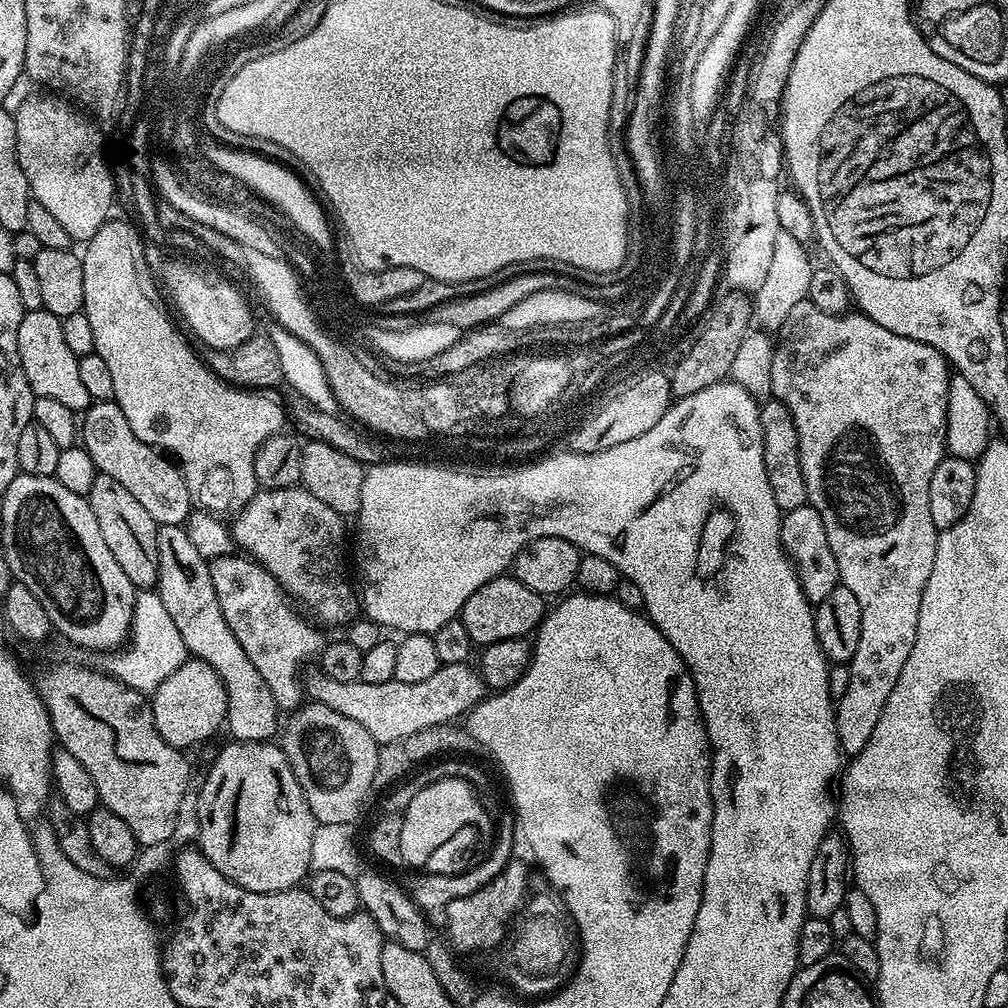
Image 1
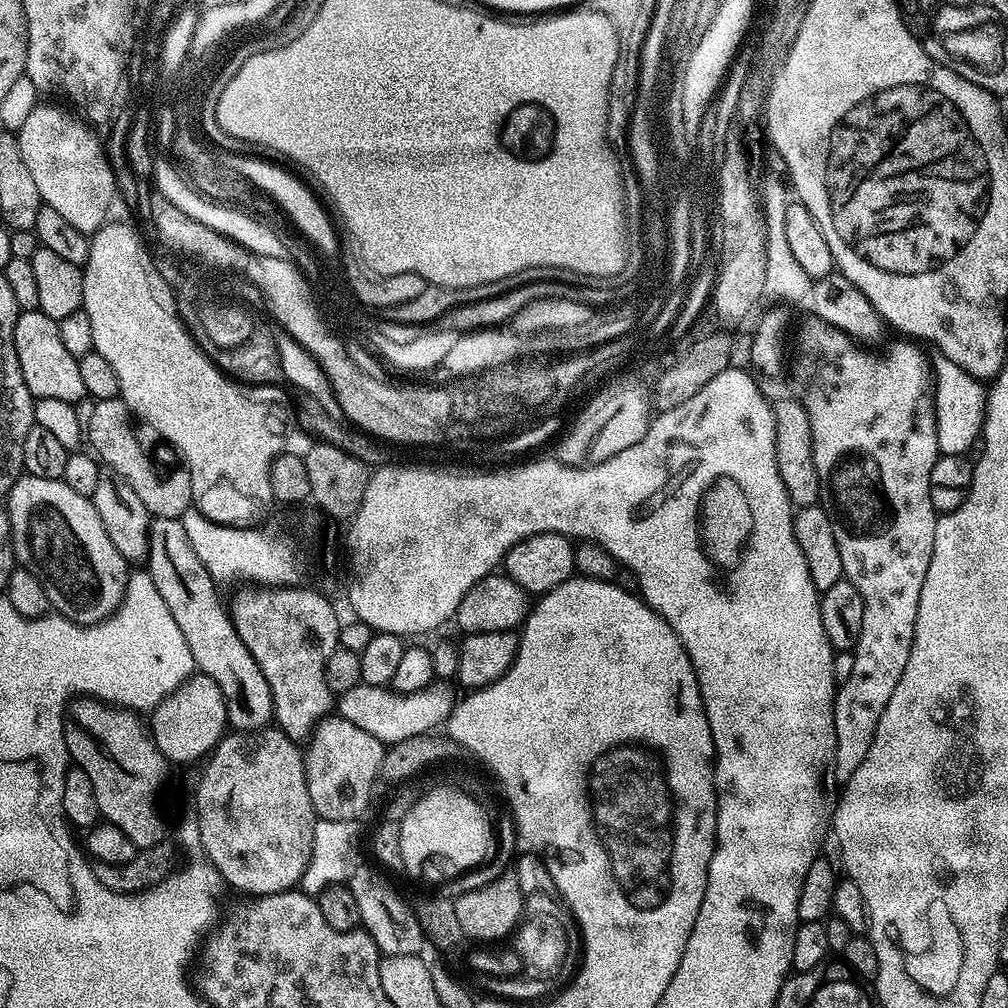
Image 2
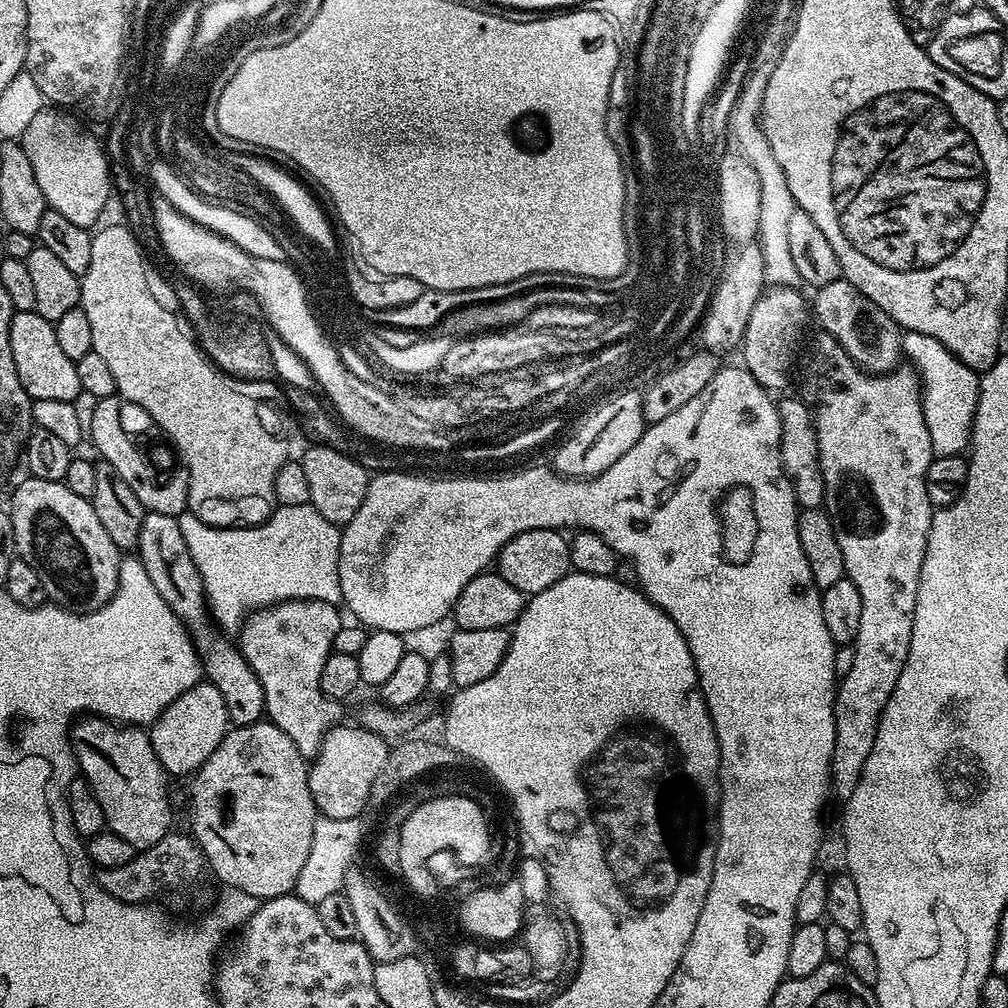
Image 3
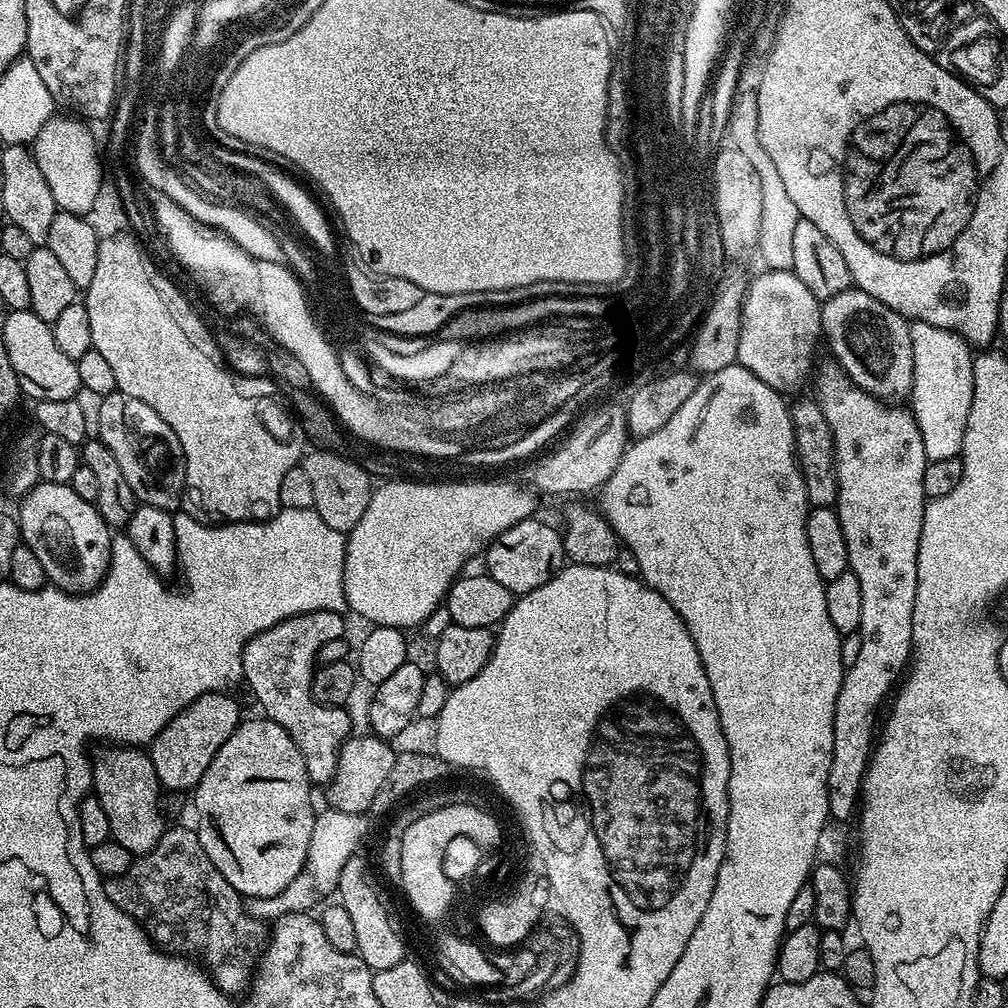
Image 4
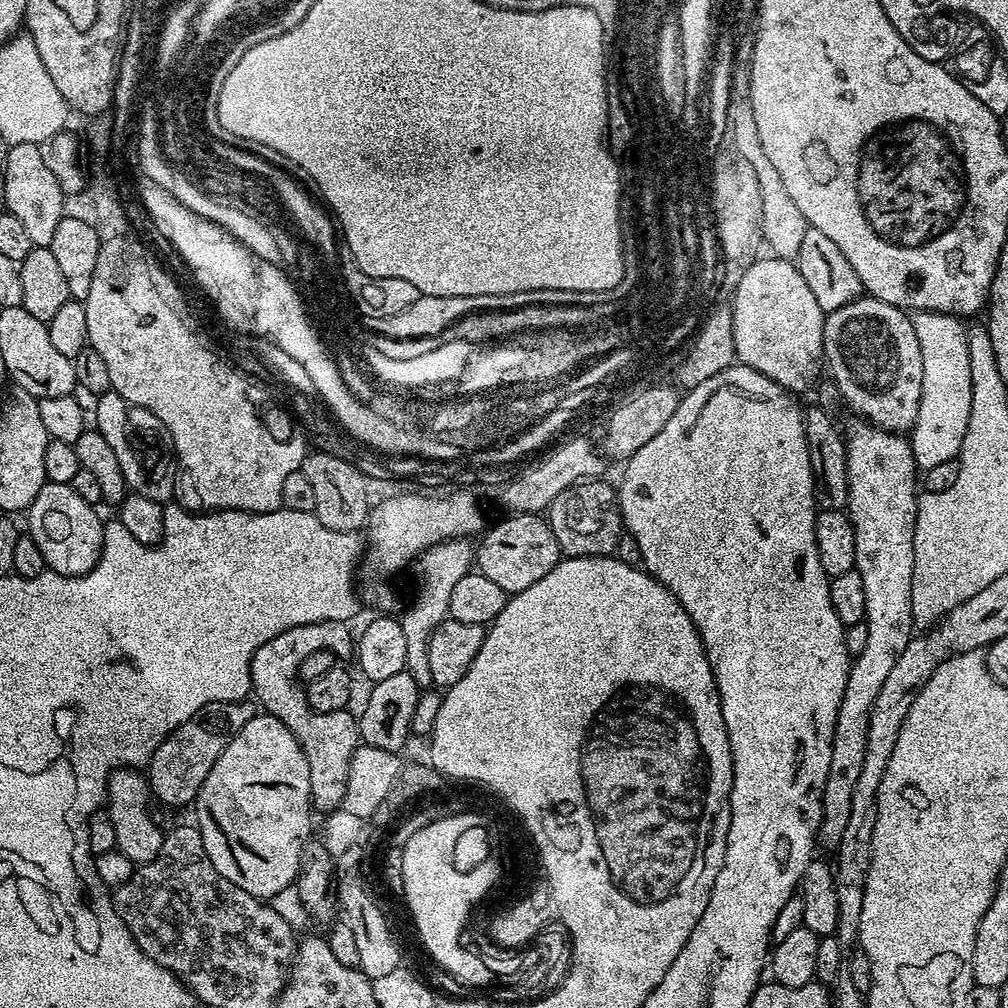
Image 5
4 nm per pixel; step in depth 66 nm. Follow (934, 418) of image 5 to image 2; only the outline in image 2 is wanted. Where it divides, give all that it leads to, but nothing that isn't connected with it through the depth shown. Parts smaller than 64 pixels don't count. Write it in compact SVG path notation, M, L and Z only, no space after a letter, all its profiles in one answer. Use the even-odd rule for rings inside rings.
M937 355L930 367L934 373L934 399L936 401L936 429L938 446L946 456L962 456L972 443L981 439L984 431L984 412L988 408L986 388L975 380L962 366L950 362L945 356Z

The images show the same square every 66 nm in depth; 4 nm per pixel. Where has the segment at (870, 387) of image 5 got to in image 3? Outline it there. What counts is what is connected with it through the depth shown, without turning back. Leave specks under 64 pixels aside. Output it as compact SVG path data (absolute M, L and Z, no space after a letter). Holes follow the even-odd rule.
M843 278L830 282L826 286L815 289L816 297L810 300L810 312L820 323L819 327L823 331L829 332L831 336L846 350L846 354L850 354L850 358L865 372L873 374L883 374L892 371L902 360L902 329L899 324L894 322L894 318L890 318L890 314L886 314L886 310L882 310L874 302L870 302L870 298L866 298L866 294L862 294L852 285L849 280Z

